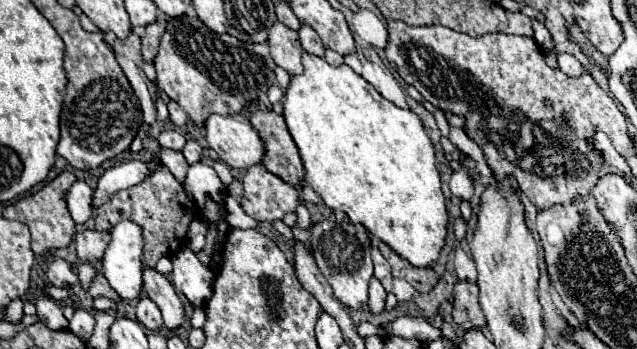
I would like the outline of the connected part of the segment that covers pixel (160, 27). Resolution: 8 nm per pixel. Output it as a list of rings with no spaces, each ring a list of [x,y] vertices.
[[[161,18],[161,20],[157,20],[157,22],[153,22],[153,24],[149,24],[145,28],[145,34],[141,38],[141,42],[143,42],[143,60],[153,62],[153,58],[157,56],[159,40],[161,40],[161,36],[165,32],[165,24],[167,24],[167,20]]]

